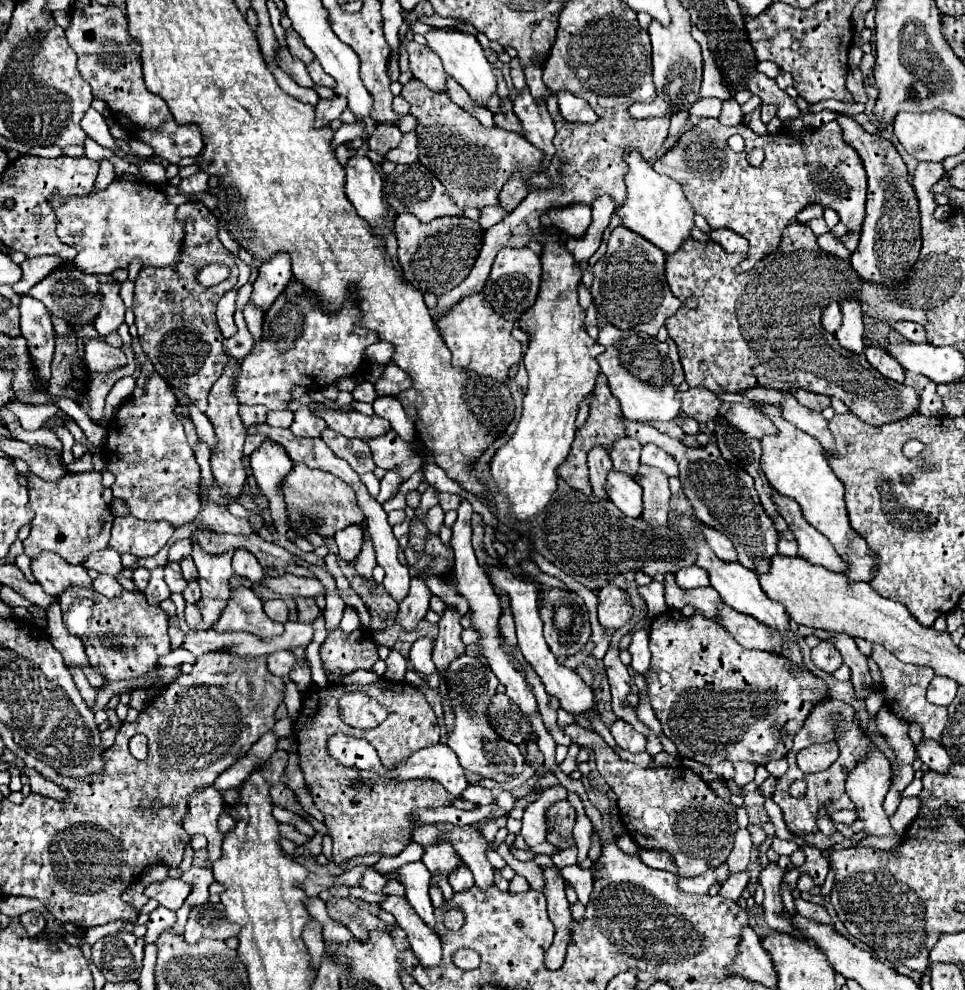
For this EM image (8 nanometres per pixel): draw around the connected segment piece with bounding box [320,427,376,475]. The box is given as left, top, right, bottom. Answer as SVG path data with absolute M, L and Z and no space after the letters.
M326 427L320 435L320 439L338 455L342 457L344 461L350 463L350 467L356 471L356 473L368 473L368 471L374 471L376 465L374 465L374 459L372 459L372 451L368 447L368 443L360 441L360 439L348 439L336 431L332 431L330 427Z

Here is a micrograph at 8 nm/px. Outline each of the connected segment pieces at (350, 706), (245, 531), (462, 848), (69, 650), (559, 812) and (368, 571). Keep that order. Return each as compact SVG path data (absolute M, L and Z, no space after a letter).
M348 693L340 699L340 717L358 729L370 729L382 723L382 719L388 715L382 705L376 703L376 699L366 697L364 693Z
M208 503L200 511L196 527L200 527L200 523L208 523L208 527L220 533L232 533L232 535L252 535L254 533L254 529L250 527L246 519L234 517L232 513L228 513L224 505L216 505L216 503Z
M440 825L442 829L448 829L450 833L444 839L452 839L456 843L456 851L460 851L460 857L464 865L472 871L476 887L480 891L488 891L494 887L494 867L486 859L486 839L480 831L472 831L472 827L456 827L456 825Z
M52 603L48 607L48 639L62 653L62 657L68 665L72 665L76 669L86 669L88 657L84 653L84 645L78 637L70 635L68 629L64 627L58 603Z
M560 801L556 805L550 807L548 811L548 841L552 845L556 845L558 849L566 849L570 847L570 843L574 843L572 839L572 827L576 821L576 811L568 801Z
M372 541L370 543L364 543L362 547L362 553L358 555L358 563L356 563L356 571L370 579L372 581L372 569L376 567L376 557L374 557L374 551L372 551Z

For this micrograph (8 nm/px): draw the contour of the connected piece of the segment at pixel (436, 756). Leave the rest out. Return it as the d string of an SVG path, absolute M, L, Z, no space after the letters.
M444 743L420 749L412 753L412 757L406 763L398 763L394 771L382 767L376 749L368 753L366 757L366 769L368 771L380 771L382 776L397 779L434 779L446 787L448 793L460 795L468 787L468 779L464 777L464 769L458 763L456 753Z

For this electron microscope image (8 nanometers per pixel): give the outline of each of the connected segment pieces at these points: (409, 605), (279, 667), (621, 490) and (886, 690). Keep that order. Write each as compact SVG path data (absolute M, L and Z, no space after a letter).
M422 573L418 577L412 577L410 583L410 593L406 595L406 599L400 603L400 611L396 621L406 629L414 629L416 623L426 615L428 611L428 603L430 603L430 589L426 585L426 579L430 577L430 573Z
M278 651L268 655L268 669L278 675L278 677L288 677L290 671L294 669L294 665L298 665L298 657L292 651Z
M616 469L608 471L604 491L608 499L628 517L640 517L642 511L642 487L634 481L634 477L620 473Z
M872 645L872 659L876 661L876 665L880 667L882 673L882 693L886 699L886 707L900 717L906 723L918 723L922 727L924 739L926 741L936 741L940 743L942 739L942 731L946 727L948 721L948 707L940 707L940 705L932 705L926 699L926 689L934 677L934 671L930 667L920 667L920 665L908 665L902 663L900 659L896 659L890 651L886 651L880 645Z

